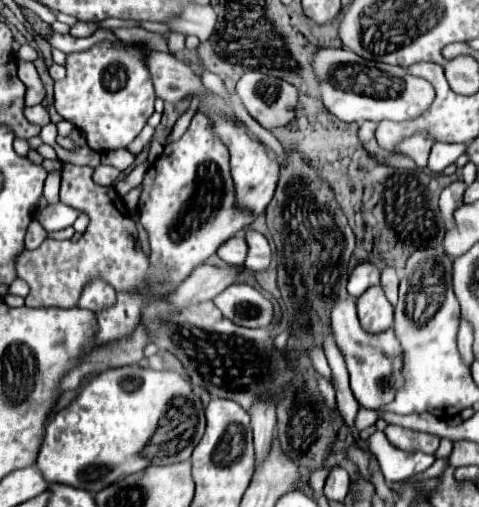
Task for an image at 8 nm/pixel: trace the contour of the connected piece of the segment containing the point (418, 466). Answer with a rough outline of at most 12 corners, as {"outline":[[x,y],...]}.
{"outline":[[384,432],[372,434],[386,480],[406,480],[436,460],[432,454],[404,452]]}

